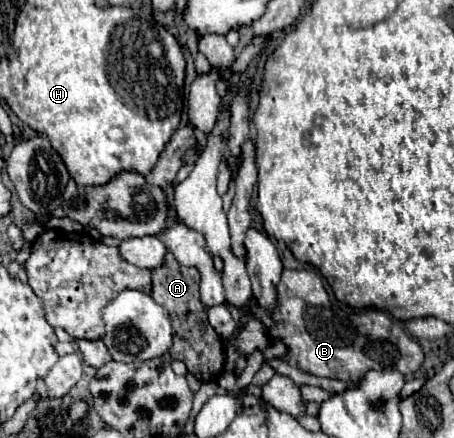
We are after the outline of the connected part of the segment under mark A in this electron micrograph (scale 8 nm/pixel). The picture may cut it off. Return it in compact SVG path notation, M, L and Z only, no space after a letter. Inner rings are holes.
M168 252L166 260L160 268L152 270L152 298L164 306L172 320L172 350L168 350L172 360L180 360L186 364L188 372L192 372L200 382L214 382L218 380L220 372L224 370L224 346L216 332L212 332L206 316L206 306L200 302L200 272L196 268L180 266L174 256Z

